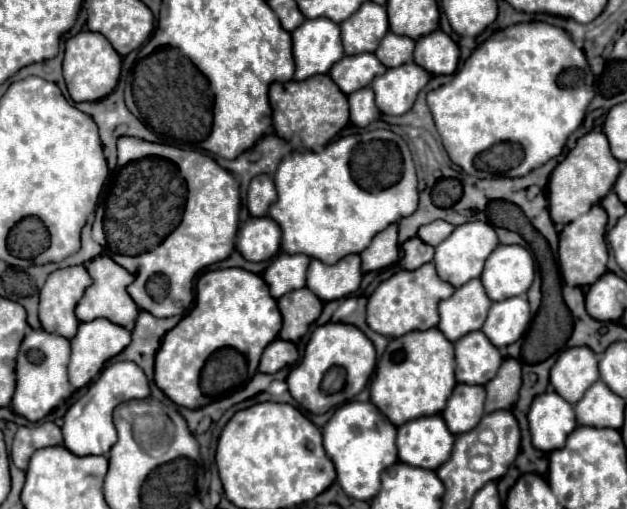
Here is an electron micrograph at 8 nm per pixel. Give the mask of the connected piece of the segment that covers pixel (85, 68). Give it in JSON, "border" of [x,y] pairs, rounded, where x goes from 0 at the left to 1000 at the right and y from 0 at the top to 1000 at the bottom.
{"border":[[[132,57],[120,73],[104,84],[104,116],[100,116],[100,151],[107,163],[107,179],[120,202],[126,198],[158,198],[167,194],[187,167],[193,143],[193,112],[187,100],[164,77],[164,69]]]}

